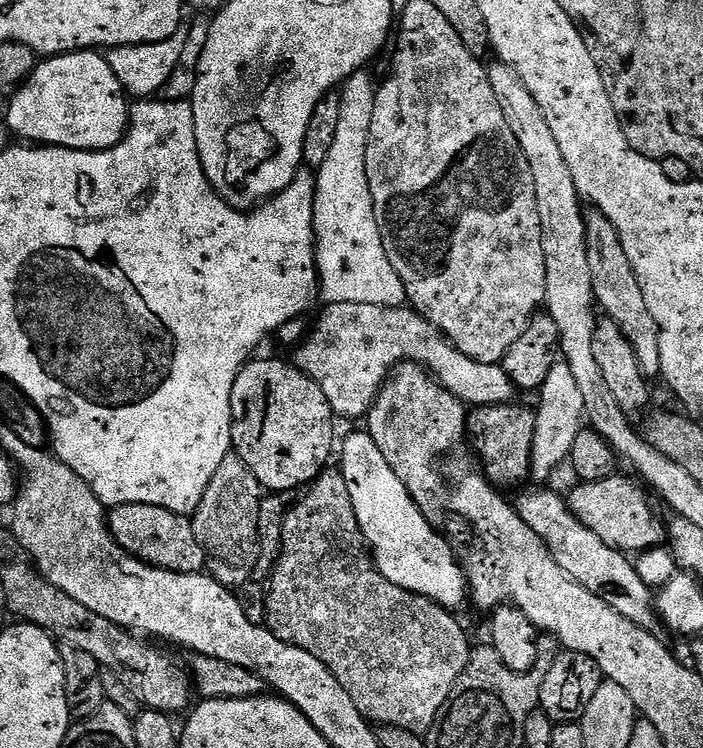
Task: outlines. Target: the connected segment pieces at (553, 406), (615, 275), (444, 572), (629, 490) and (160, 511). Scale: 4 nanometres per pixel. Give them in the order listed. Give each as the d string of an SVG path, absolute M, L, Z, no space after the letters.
M557 362L550 374L546 374L546 382L538 390L540 405L535 405L536 429L534 430L534 446L532 447L531 479L548 480L563 465L570 454L570 446L574 446L574 438L578 438L585 423L582 394L578 391L578 381L574 378L570 366Z
M595 210L585 211L584 226L586 259L590 265L593 301L598 305L599 311L607 319L613 320L622 330L622 334L630 342L638 358L638 366L643 370L645 377L659 377L660 331L658 322L654 322L654 314L650 314L650 306L646 306L646 297L642 294L642 286L638 286L634 266L630 266L630 258L626 258L626 250L622 250L622 238L618 238L618 230L614 230L614 222L610 222L610 218L606 218L604 214Z
M367 431L352 432L344 440L344 449L339 449L339 471L346 478L346 486L350 490L350 502L354 502L354 514L358 514L358 526L362 530L364 540L368 544L376 568L394 586L402 586L402 590L425 596L446 609L457 610L469 599L468 578L464 575L461 561L456 560L456 552L448 545L448 540L422 514L420 508L410 498L406 486L394 470L390 470L390 462L382 458L382 450L374 446L374 438L370 438Z
M617 474L602 482L580 482L566 496L571 512L588 530L594 531L612 549L625 554L639 554L667 541L667 527L663 521L660 523L654 518L648 502L649 493L635 479L632 480Z
M123 504L107 513L110 534L134 558L182 574L203 573L206 568L204 551L194 534L194 526L187 516L179 516L162 506Z

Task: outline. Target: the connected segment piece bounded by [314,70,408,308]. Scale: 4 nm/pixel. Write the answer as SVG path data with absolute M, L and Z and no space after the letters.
M361 70L344 81L339 93L338 131L326 162L322 162L315 173L314 234L318 296L325 305L358 302L383 308L402 308L408 295L402 278L398 278L394 266L390 266L390 258L386 258L378 218L374 218L370 182L366 182L366 146L377 90L368 74Z

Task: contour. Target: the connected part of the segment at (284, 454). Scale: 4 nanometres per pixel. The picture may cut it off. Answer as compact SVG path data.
M253 358L238 374L232 391L232 447L235 455L258 478L261 489L272 494L288 494L291 488L303 489L325 471L328 459L333 459L332 423L334 417L322 386L301 372L295 363L284 360Z

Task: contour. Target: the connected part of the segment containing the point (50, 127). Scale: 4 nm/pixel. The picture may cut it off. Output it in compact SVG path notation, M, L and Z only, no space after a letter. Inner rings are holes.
M89 50L86 52L66 52L62 56L49 56L41 59L32 71L32 75L19 85L11 93L12 101L8 104L8 121L6 127L13 137L21 136L21 141L31 142L36 146L51 146L53 148L77 148L80 152L101 152L107 148L114 148L118 141L123 139L128 130L130 100L124 88L119 84L118 78L114 76L114 71L108 65L107 59L99 51Z

